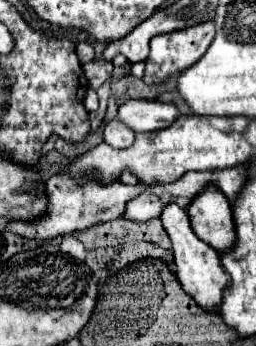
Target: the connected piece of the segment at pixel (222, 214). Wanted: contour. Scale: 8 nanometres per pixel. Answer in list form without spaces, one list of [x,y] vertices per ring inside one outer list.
[[[207,185],[189,203],[187,213],[191,219],[193,231],[201,241],[209,243],[219,253],[231,249],[235,241],[231,205],[215,185]]]

